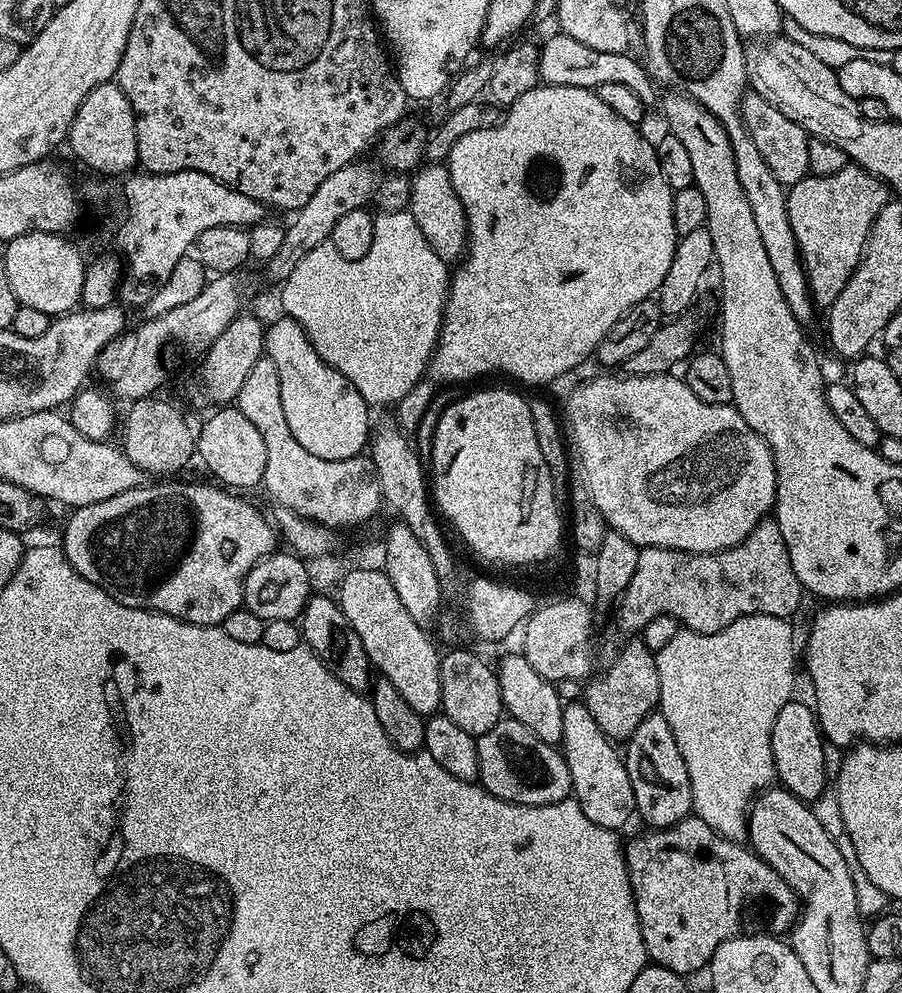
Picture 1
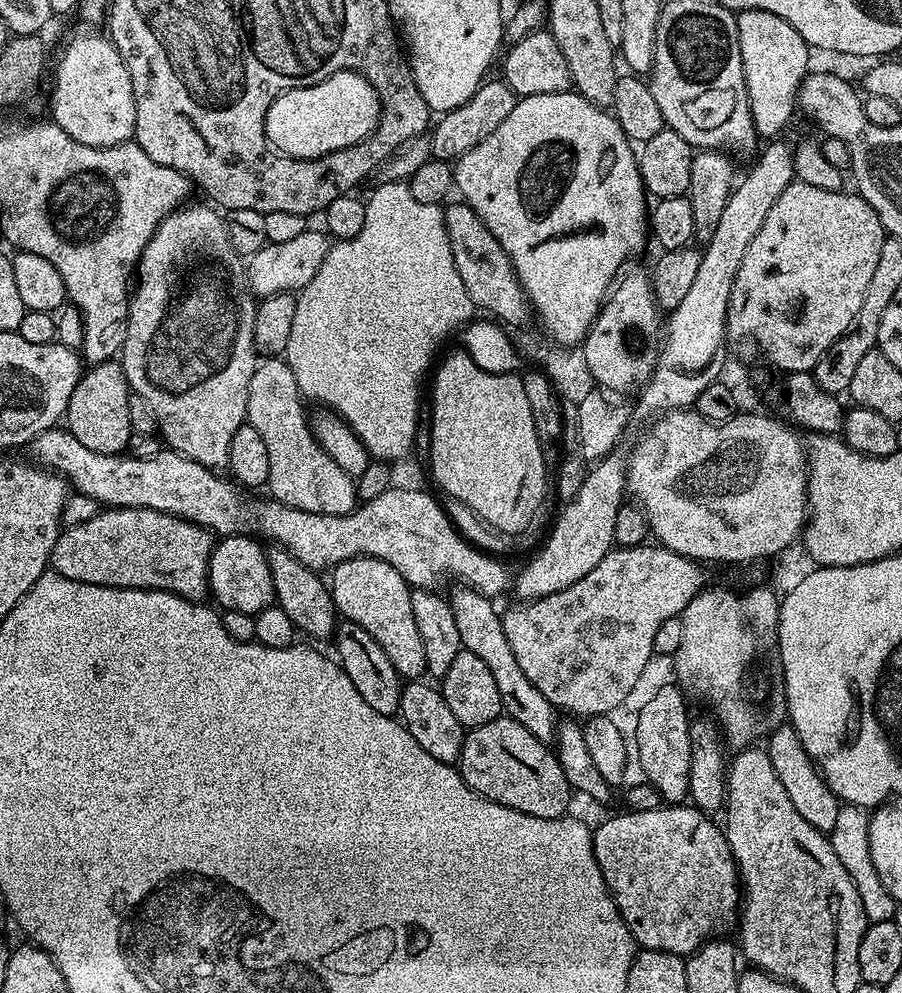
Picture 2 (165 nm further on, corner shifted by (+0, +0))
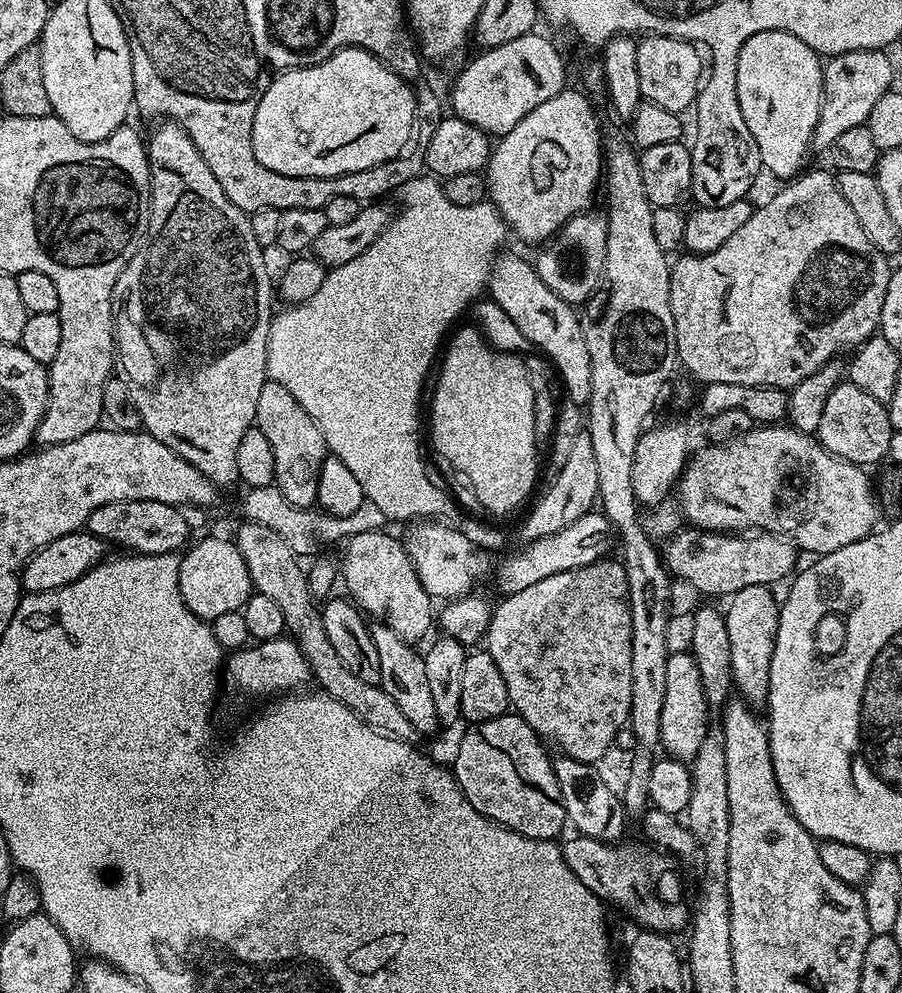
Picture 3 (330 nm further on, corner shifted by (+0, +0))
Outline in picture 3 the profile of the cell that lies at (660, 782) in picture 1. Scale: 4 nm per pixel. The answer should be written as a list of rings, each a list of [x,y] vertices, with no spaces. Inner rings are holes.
[[[674,652],[666,662],[666,698],[662,705],[662,730],[660,731],[659,747],[664,748],[669,757],[681,762],[691,762],[698,754],[698,746],[702,746],[704,739],[710,734],[708,728],[708,711],[710,705],[706,694],[702,690],[702,674],[698,674],[698,666],[694,662],[691,652]]]

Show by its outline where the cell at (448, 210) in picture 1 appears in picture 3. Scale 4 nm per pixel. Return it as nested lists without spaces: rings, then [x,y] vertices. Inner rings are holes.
[[[507,250],[501,251],[492,261],[486,292],[518,326],[531,347],[543,354],[555,371],[556,368],[560,371],[560,380],[568,387],[567,399],[579,406],[587,405],[590,398],[590,350],[586,350],[586,338],[582,338],[580,312],[558,298],[554,290],[538,278],[536,265],[531,259],[523,260]]]

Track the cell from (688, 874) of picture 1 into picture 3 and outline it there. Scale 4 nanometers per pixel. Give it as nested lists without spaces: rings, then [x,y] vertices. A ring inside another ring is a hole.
[[[572,834],[568,841],[563,841],[562,847],[566,864],[578,874],[578,882],[598,899],[609,905],[617,904],[628,912],[629,918],[637,920],[641,929],[673,934],[683,924],[685,927],[690,920],[690,904],[684,901],[684,884],[675,872],[677,861],[663,851],[639,852],[634,845],[624,843]]]

